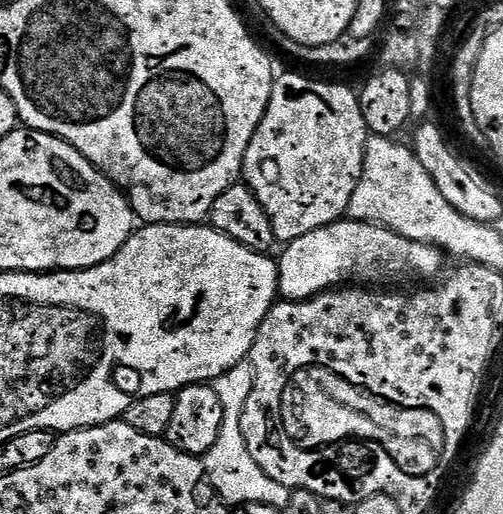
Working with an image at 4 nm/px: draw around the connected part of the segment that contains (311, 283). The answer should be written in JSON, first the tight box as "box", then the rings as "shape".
{"box":[276,218,446,300],"shape":[[[341,218],[330,226],[322,226],[310,234],[302,234],[302,238],[287,241],[285,250],[278,256],[276,283],[279,295],[284,300],[310,300],[313,296],[319,296],[321,292],[339,289],[347,285],[357,276],[360,281],[368,286],[380,286],[384,279],[404,280],[407,276],[436,276],[441,275],[440,267],[446,261],[445,253],[433,246],[433,244],[419,244],[413,240],[402,238],[397,232],[388,228],[381,228],[379,224],[363,224],[357,220]]]}

